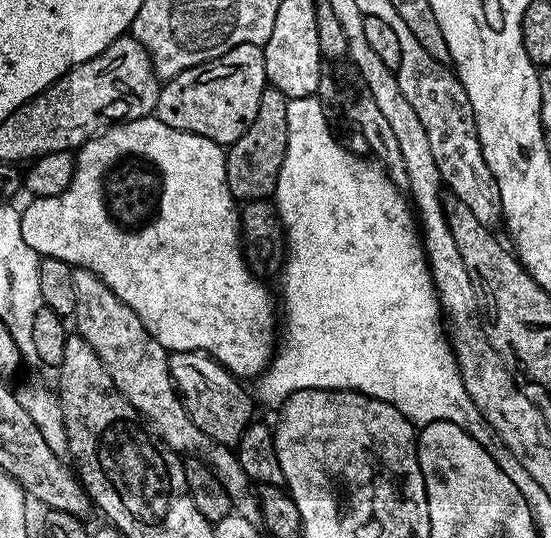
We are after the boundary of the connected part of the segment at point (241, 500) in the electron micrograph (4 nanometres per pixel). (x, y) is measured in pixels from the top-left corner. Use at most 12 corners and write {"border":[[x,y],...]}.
{"border":[[73,267],[75,331],[178,454],[200,454],[256,522],[240,457],[193,422],[169,351],[90,270]]}

